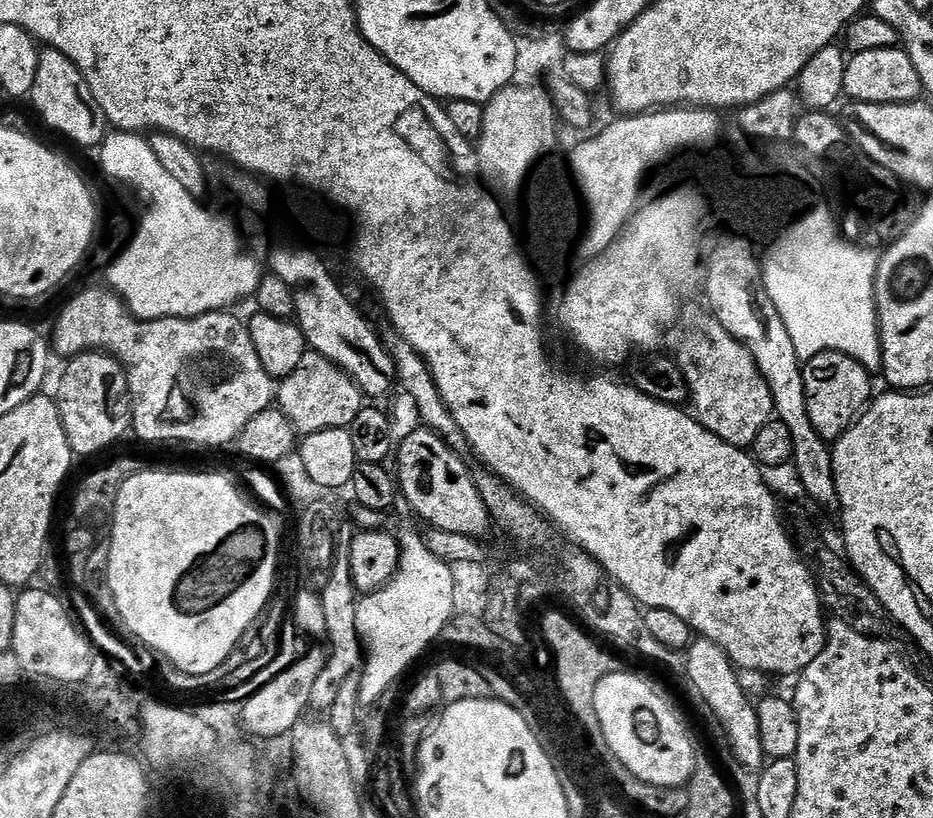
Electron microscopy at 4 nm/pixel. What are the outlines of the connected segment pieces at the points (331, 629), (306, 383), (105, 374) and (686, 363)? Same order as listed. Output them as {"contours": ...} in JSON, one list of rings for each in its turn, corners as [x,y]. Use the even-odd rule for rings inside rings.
{"contours":[[[[348,522],[341,523],[340,528],[335,531],[334,561],[328,572],[330,576],[326,586],[320,592],[327,628],[325,637],[333,650],[329,651],[323,670],[316,677],[309,705],[322,712],[332,707],[341,686],[351,677],[352,668],[357,662],[358,666],[362,658],[362,645],[356,628],[358,593],[353,586],[353,576],[350,574],[350,547],[353,546],[355,533],[353,525]]],[[[308,350],[298,368],[278,384],[278,408],[305,437],[331,428],[351,429],[362,409],[362,393],[357,384],[338,365]]],[[[99,350],[81,352],[67,361],[60,380],[60,417],[68,441],[77,457],[92,456],[108,448],[132,426],[132,398],[128,395],[128,375],[115,356]]],[[[711,314],[704,316],[692,316],[684,325],[679,325],[680,333],[676,336],[675,361],[680,365],[681,374],[684,375],[685,385],[690,397],[690,408],[700,425],[710,434],[722,438],[722,442],[730,442],[730,446],[751,449],[758,436],[768,421],[773,419],[776,407],[774,398],[770,394],[770,386],[766,378],[756,369],[754,358],[742,342],[738,342],[717,322]]]]}

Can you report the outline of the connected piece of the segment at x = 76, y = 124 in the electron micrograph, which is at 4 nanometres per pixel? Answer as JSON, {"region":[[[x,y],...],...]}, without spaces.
{"region":[[[45,47],[40,54],[36,81],[32,87],[30,103],[40,111],[40,116],[56,132],[69,136],[76,144],[99,145],[106,135],[102,119],[84,80],[84,75],[56,48]]]}

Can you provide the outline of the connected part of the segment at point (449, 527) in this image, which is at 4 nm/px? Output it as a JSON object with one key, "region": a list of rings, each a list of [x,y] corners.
{"region":[[[425,426],[418,427],[410,438],[398,444],[394,452],[398,488],[408,499],[415,515],[438,531],[484,538],[490,527],[485,502],[479,496],[476,476],[468,469],[465,457],[451,449],[442,436]]]}

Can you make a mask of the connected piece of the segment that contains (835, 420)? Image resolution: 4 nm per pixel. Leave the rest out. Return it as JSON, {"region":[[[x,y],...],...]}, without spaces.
{"region":[[[819,352],[803,365],[804,385],[806,386],[806,410],[810,414],[810,422],[814,422],[814,430],[822,439],[835,442],[856,423],[861,412],[868,407],[873,399],[872,376],[873,373],[863,368],[858,361],[841,352]]]}

